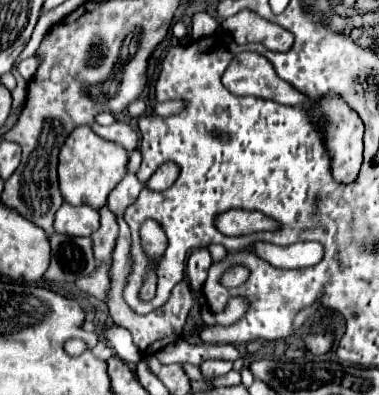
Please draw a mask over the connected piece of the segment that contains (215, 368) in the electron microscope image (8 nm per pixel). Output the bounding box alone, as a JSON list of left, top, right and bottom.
[200,359,232,377]

